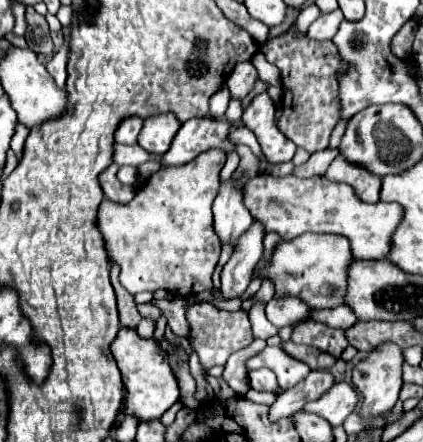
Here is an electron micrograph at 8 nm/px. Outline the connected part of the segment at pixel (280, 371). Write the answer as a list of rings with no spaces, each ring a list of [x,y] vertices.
[[[266,346],[258,356],[248,360],[248,370],[256,370],[262,366],[270,368],[278,376],[278,386],[282,390],[292,388],[310,372],[310,368],[304,362],[288,356],[280,346]]]

